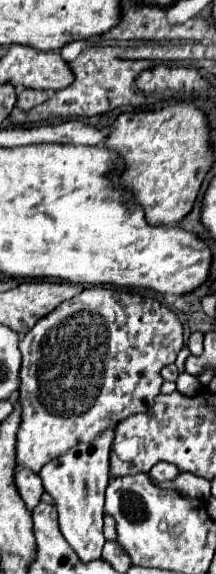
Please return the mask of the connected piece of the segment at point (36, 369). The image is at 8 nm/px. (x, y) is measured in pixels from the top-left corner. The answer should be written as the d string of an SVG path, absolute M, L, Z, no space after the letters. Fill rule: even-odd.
M86 288L54 308L20 342L22 422L16 436L18 468L40 472L48 460L68 452L78 442L94 440L104 428L114 428L132 414L148 412L164 382L160 370L176 360L183 345L183 328L178 316L160 302L128 290Z

